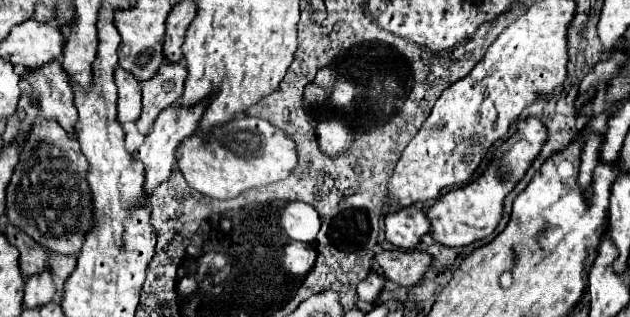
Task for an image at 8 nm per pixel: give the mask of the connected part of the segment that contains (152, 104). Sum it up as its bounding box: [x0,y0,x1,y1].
[135,63,187,135]

